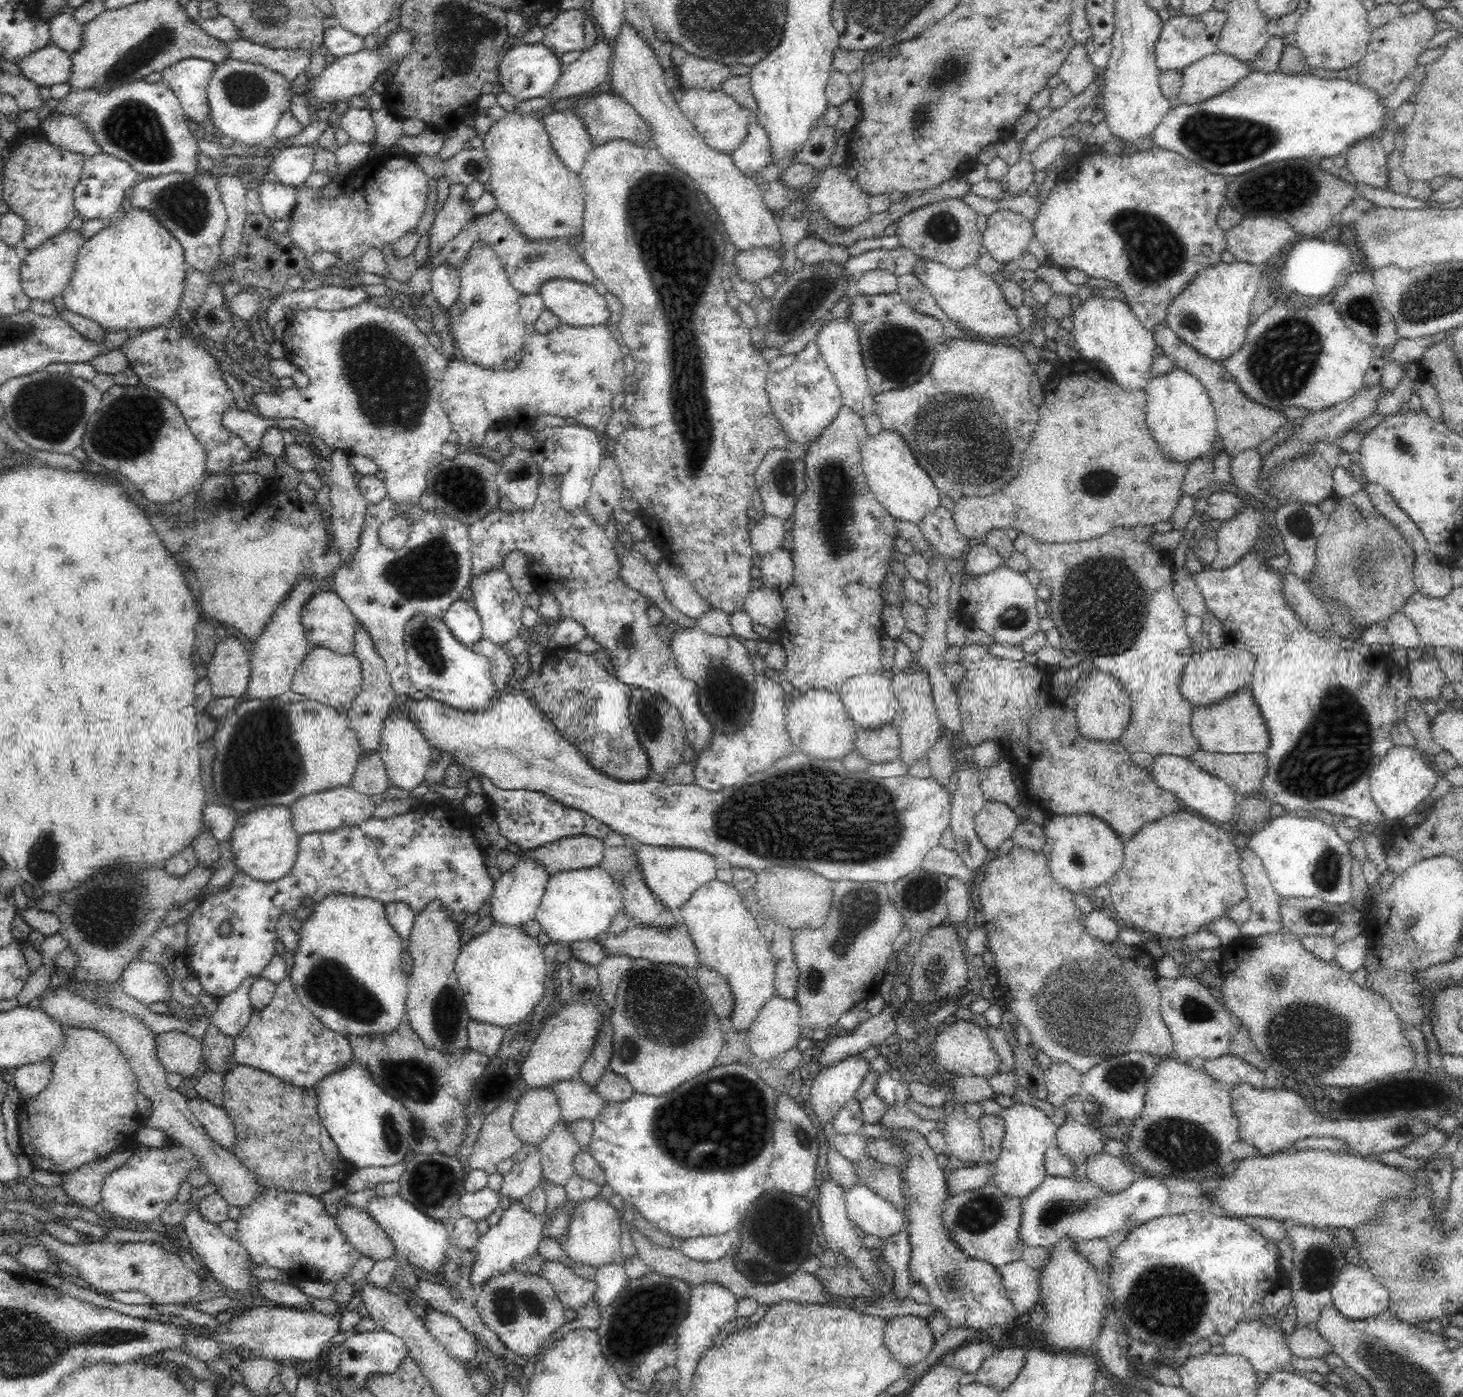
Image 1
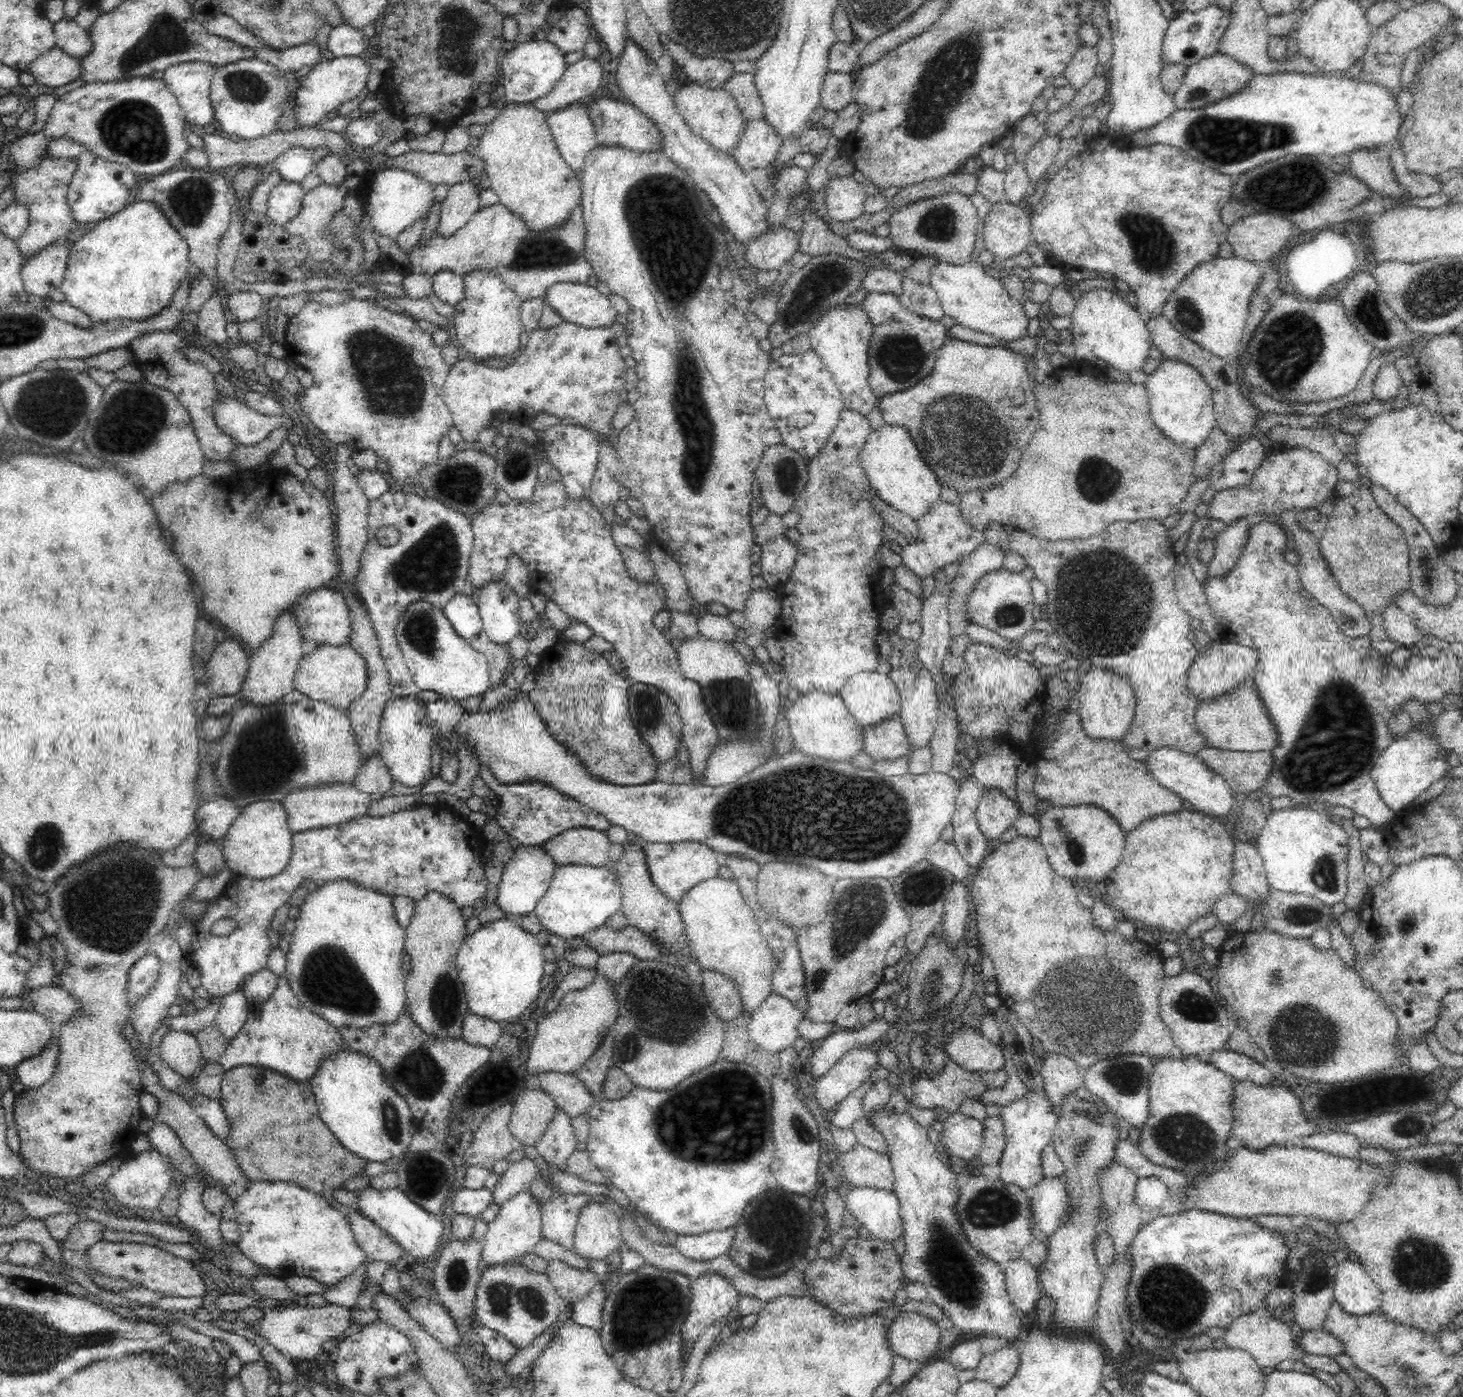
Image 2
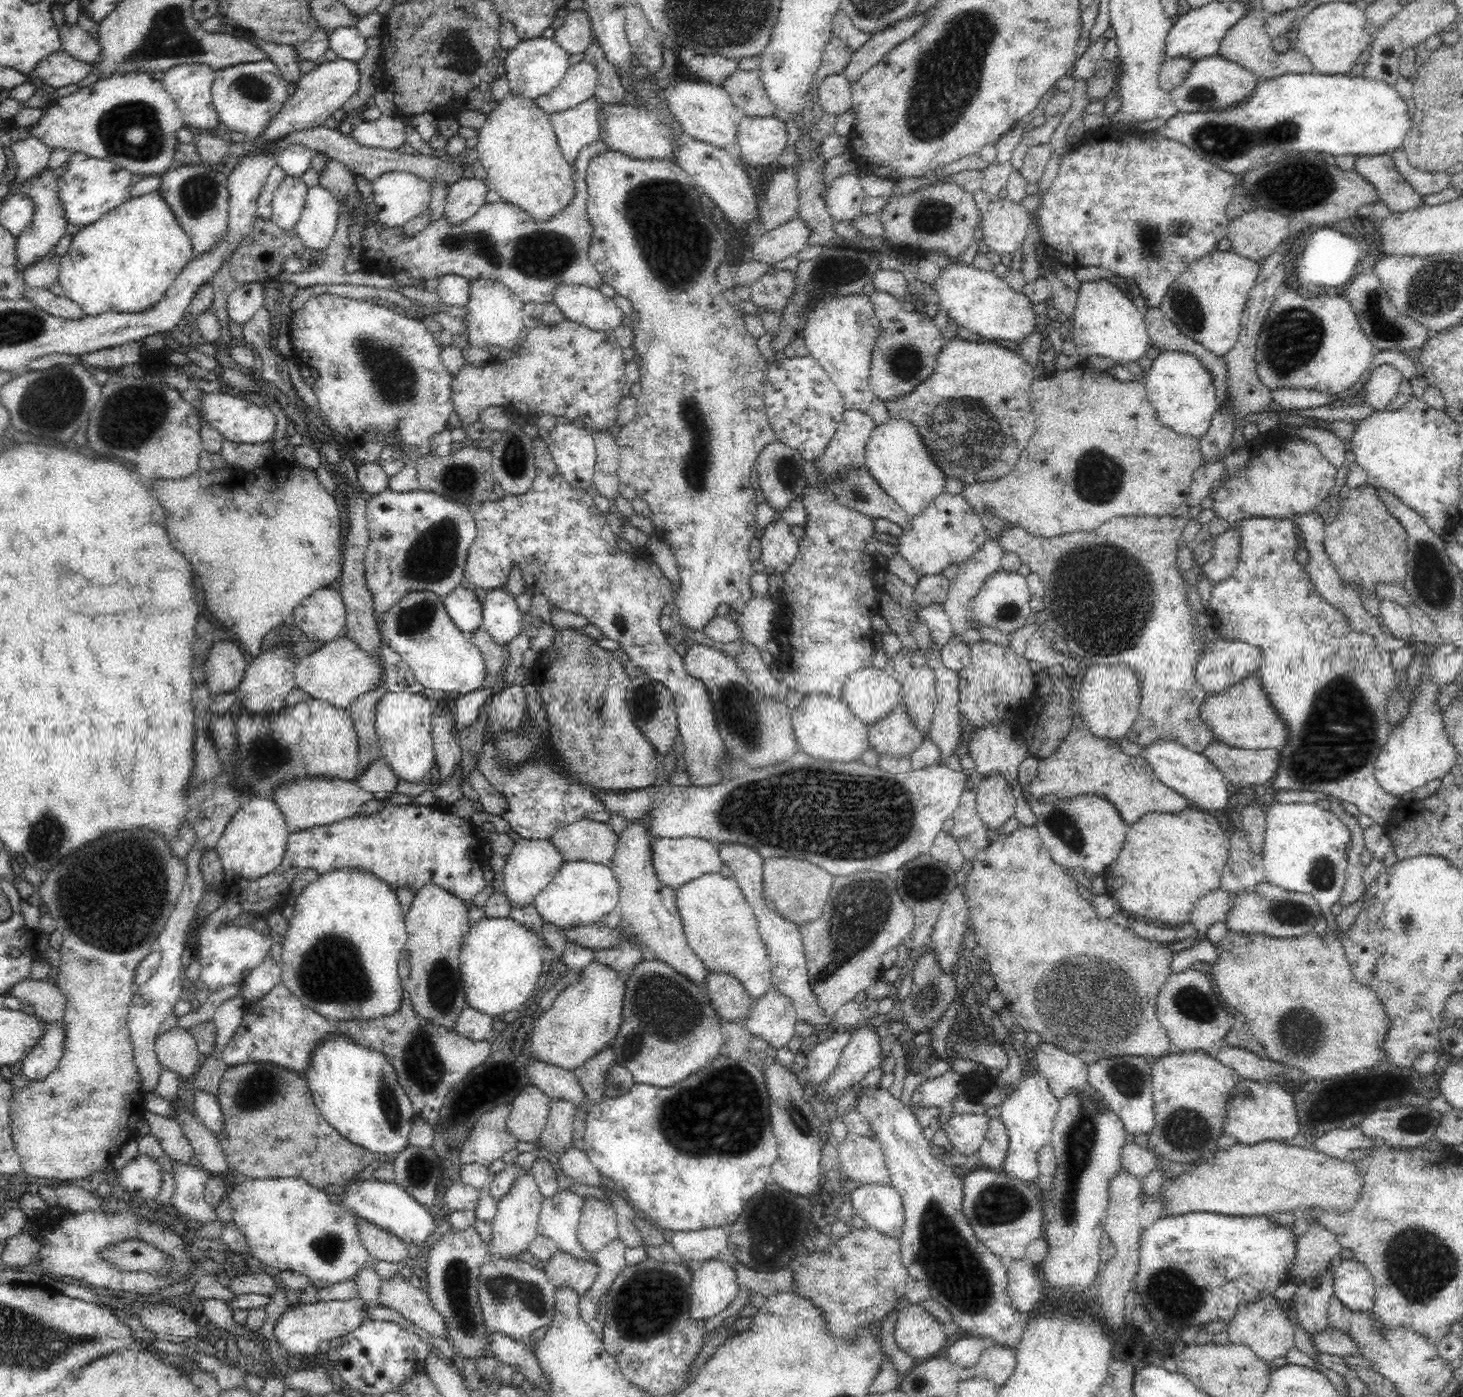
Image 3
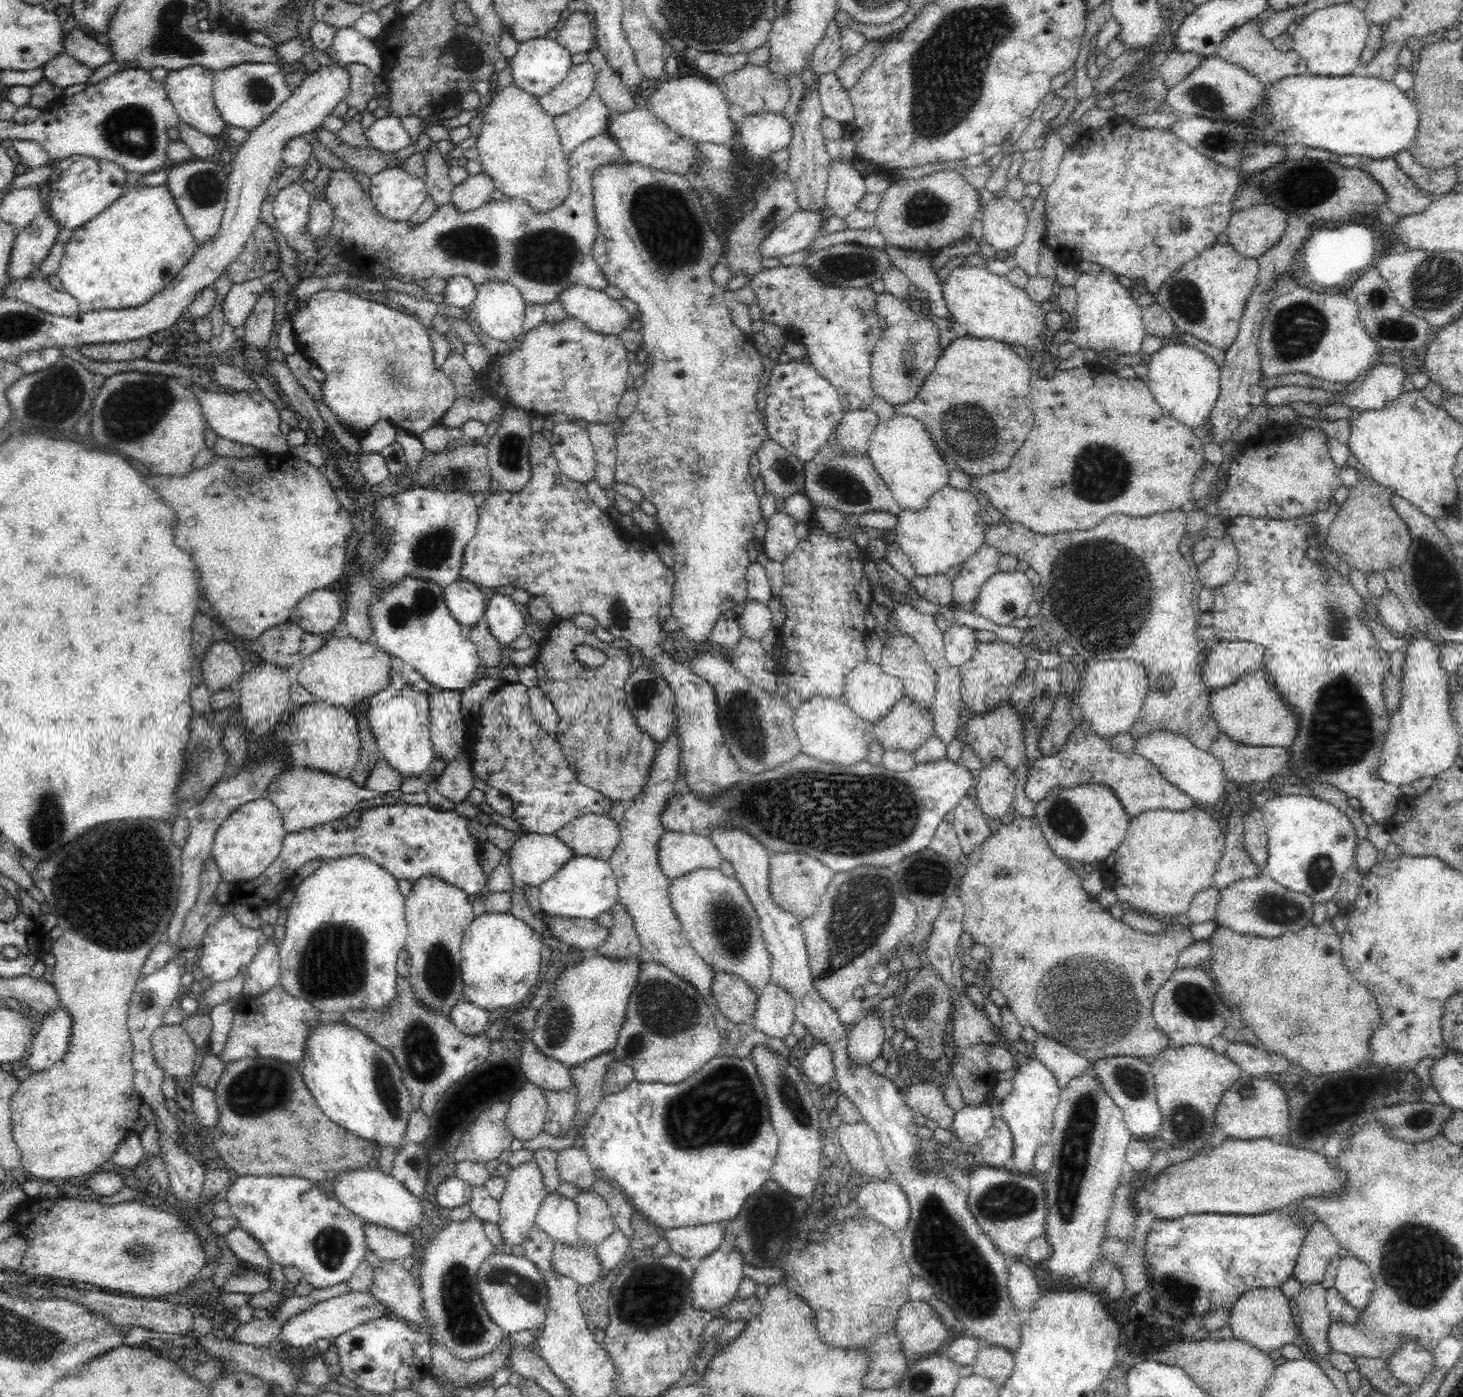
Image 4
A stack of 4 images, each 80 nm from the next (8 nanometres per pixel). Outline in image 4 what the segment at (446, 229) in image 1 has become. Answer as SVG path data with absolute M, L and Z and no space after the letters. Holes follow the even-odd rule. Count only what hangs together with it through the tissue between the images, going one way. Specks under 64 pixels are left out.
M484 173L468 176L453 189L451 202L458 213L467 213L478 210L491 201L495 187L492 179Z

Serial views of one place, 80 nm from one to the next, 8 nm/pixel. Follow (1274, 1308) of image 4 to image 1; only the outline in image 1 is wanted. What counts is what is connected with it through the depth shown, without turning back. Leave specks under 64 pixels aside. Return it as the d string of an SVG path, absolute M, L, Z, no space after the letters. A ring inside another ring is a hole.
M1257 1319L1241 1322L1230 1334L1223 1337L1224 1352L1242 1357L1263 1378L1280 1372L1292 1360L1284 1341L1283 1325L1268 1329Z

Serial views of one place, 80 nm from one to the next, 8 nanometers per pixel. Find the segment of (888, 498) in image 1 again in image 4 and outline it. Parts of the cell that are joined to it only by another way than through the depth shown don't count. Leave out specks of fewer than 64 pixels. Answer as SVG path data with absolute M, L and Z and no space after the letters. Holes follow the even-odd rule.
M893 416L889 422L879 422L871 434L866 456L902 509L922 510L935 492L948 485L950 465L936 451L924 425L910 416Z

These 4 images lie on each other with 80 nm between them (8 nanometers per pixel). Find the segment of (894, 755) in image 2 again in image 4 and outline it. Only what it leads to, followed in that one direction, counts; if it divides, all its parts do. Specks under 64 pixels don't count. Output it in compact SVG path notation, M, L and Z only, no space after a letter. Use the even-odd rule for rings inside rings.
M903 696L890 712L874 723L874 739L884 751L915 752L934 732L932 713Z

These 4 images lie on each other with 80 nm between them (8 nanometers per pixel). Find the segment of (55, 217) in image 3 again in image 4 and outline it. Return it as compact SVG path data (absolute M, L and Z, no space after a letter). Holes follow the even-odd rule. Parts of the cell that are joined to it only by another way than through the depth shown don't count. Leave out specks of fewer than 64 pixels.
M40 182L37 186L41 195L43 209L36 214L30 226L18 231L15 238L10 260L10 278L18 283L38 270L49 250L57 242L60 226L53 219L50 209L50 184Z

